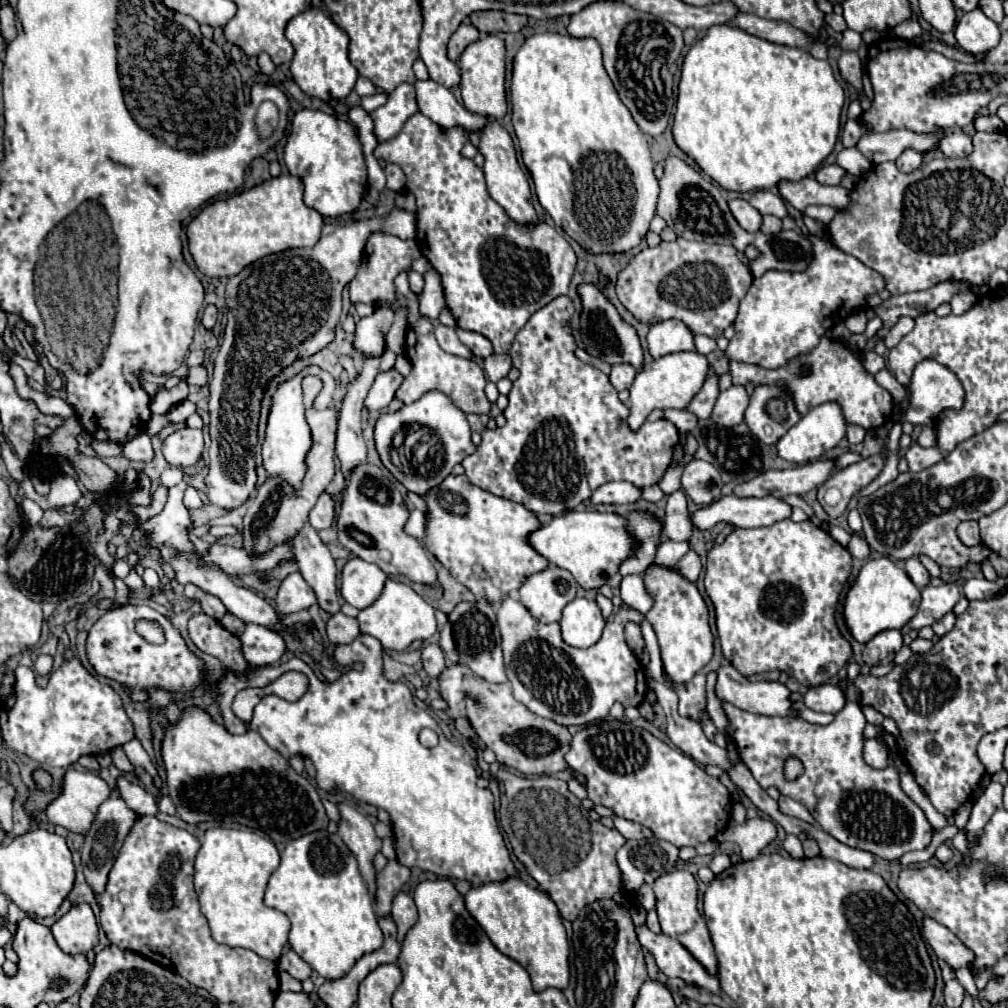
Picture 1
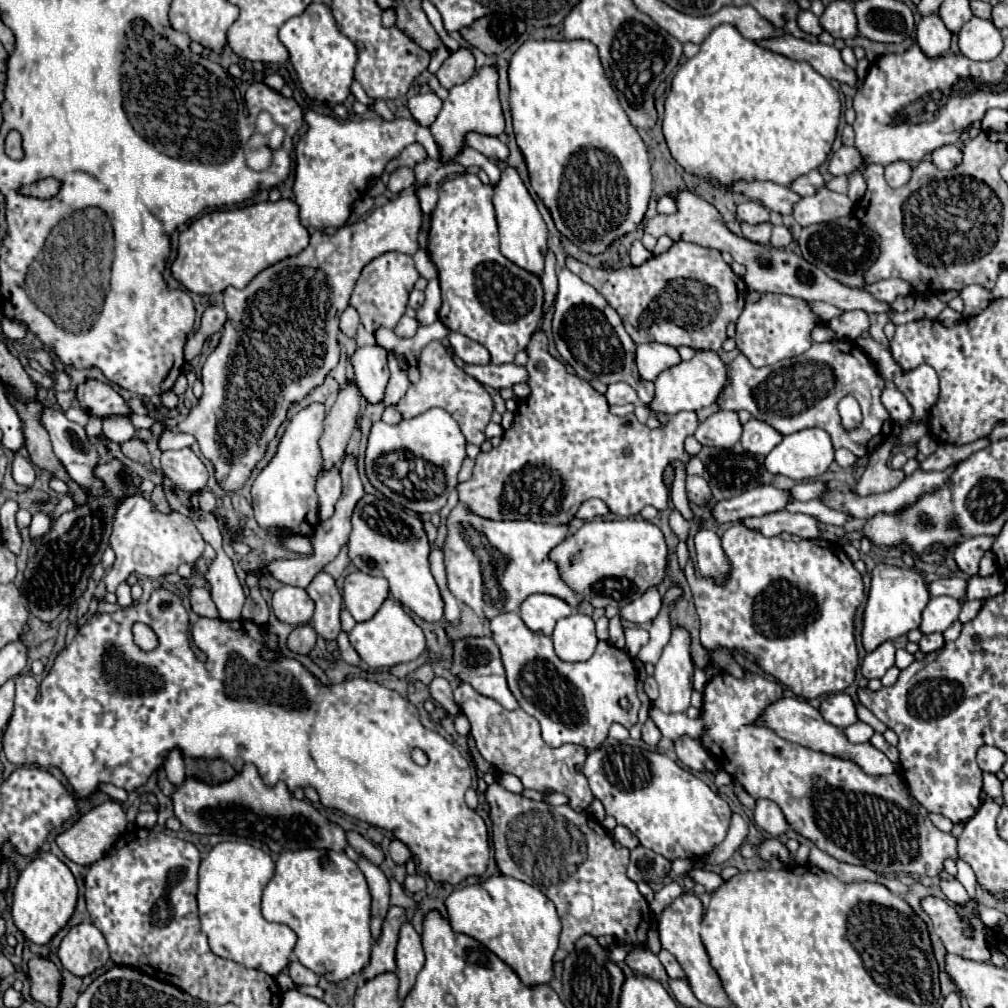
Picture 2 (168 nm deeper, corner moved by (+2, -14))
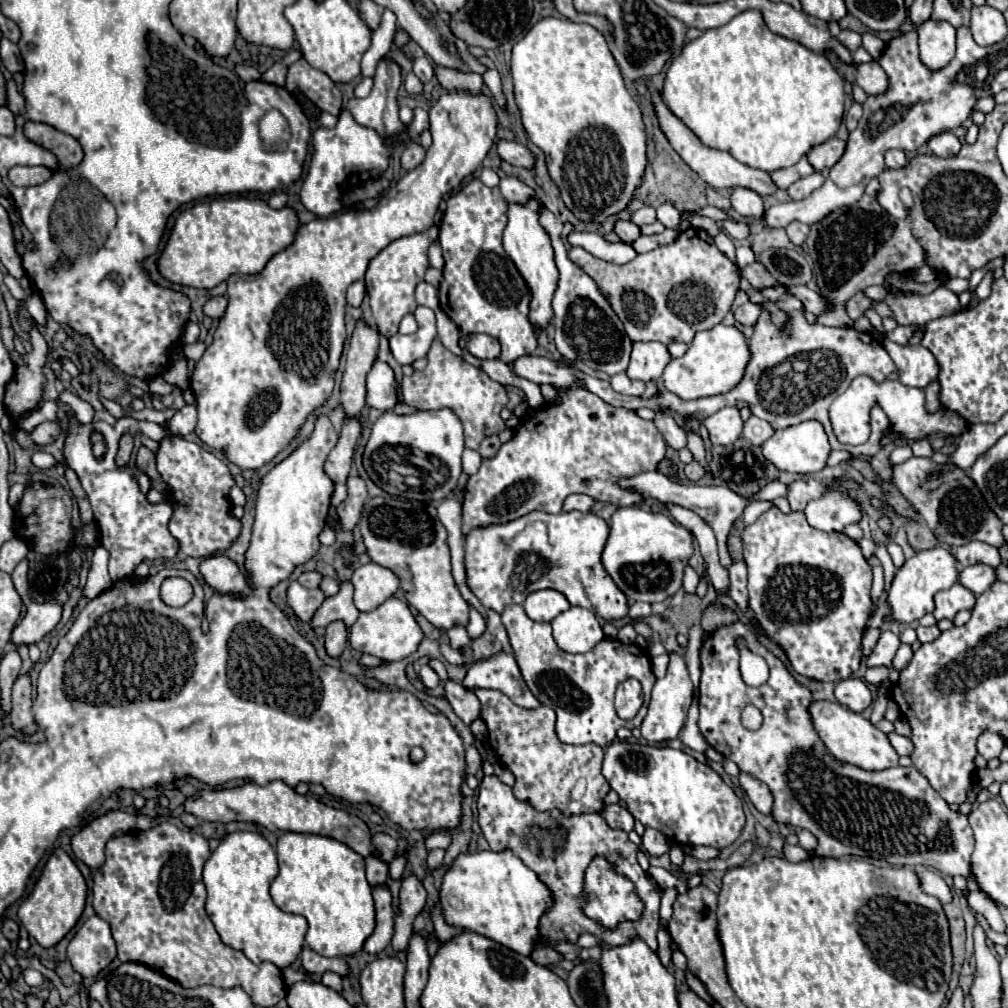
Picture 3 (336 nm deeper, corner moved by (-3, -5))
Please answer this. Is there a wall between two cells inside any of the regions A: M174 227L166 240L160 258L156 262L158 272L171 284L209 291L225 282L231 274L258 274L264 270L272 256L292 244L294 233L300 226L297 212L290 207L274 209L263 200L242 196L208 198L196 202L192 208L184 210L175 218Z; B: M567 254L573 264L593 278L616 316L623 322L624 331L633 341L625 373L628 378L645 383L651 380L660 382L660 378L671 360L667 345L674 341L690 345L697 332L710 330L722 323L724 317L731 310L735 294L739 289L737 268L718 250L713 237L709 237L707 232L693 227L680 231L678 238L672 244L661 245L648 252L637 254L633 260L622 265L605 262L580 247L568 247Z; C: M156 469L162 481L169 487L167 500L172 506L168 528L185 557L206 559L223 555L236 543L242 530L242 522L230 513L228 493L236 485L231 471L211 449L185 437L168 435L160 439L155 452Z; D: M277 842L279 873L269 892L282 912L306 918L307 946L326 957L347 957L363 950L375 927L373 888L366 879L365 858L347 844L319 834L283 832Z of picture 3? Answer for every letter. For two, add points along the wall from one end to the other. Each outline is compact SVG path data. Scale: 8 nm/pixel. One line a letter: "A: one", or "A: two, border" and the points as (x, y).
A: one
B: two, border (633, 342), (636, 340), (655, 340), (661, 341), (666, 345)
C: one
D: one

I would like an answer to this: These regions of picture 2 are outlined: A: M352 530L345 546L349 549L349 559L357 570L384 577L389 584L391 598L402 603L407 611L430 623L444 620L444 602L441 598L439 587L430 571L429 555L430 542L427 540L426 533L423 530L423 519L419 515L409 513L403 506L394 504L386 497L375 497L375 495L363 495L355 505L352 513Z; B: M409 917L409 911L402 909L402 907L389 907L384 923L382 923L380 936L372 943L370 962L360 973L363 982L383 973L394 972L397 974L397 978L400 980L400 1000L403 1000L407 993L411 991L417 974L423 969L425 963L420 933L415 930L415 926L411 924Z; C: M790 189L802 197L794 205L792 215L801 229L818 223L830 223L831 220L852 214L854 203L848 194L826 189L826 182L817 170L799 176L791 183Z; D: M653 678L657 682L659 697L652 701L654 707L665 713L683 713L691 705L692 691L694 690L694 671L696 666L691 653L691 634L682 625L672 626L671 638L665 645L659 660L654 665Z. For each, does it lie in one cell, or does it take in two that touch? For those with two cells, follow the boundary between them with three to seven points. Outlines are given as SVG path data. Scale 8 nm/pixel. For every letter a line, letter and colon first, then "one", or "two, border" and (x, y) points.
A: one
B: two, border (408, 919), (398, 929), (394, 950), (394, 972)
C: two, border (825, 187), (822, 186), (814, 194), (802, 197)
D: one

